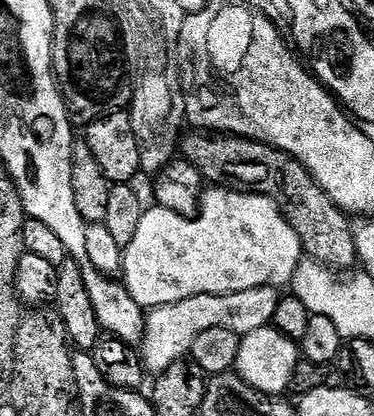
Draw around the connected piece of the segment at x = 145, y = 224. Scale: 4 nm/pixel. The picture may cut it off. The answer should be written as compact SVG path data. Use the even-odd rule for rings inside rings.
M213 186L206 189L201 196L201 209L192 218L184 218L175 212L165 210L159 205L146 209L143 220L139 220L139 228L135 231L134 239L131 240L129 246L124 247L124 252L123 284L129 290L129 295L133 297L135 304L139 304L142 308L175 304L179 300L187 300L191 296L203 296L204 294L234 294L235 292L247 292L251 288L263 288L264 286L288 287L295 276L295 268L301 263L303 257L303 247L295 228L291 228L291 224L283 216L283 212L270 198L243 190L226 190L224 186Z

